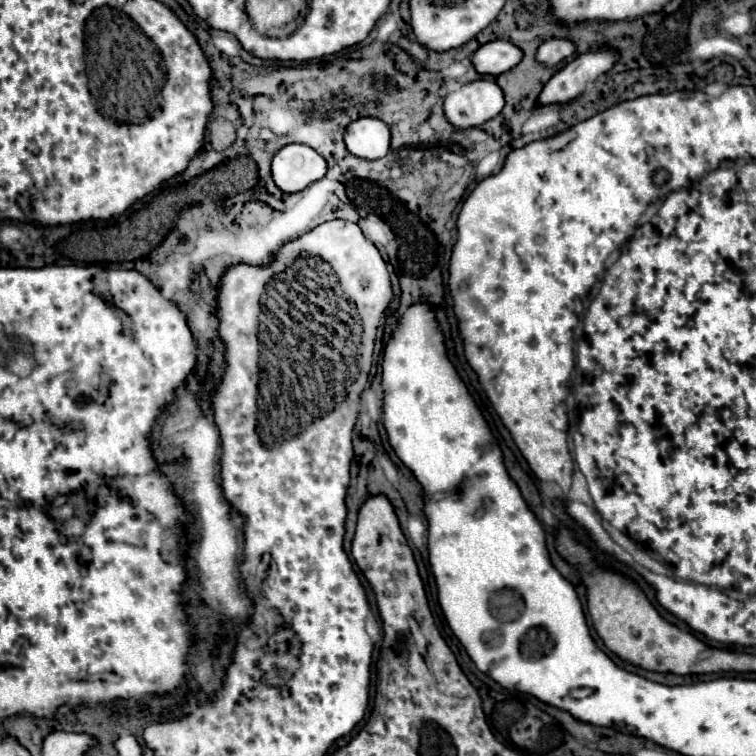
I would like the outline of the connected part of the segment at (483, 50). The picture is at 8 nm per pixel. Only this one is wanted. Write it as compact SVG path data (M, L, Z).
M491 41L473 53L471 63L475 71L481 75L501 75L511 67L515 67L521 59L523 59L523 51L513 43Z

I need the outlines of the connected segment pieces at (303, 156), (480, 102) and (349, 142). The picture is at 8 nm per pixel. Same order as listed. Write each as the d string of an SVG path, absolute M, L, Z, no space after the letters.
M285 145L271 163L273 181L285 193L303 191L309 183L321 179L327 171L325 159L309 145Z
M479 79L463 85L445 97L445 117L455 129L479 127L501 113L505 101L495 81Z
M361 117L347 125L343 139L351 155L367 161L375 161L387 155L391 135L389 135L389 127L381 119Z

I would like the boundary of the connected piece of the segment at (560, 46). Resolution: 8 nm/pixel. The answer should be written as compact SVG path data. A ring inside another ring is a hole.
M549 39L549 41L539 45L537 61L543 63L545 67L555 67L561 61L565 61L567 57L571 57L573 53L575 53L575 45L571 45L571 41L567 41L567 39Z

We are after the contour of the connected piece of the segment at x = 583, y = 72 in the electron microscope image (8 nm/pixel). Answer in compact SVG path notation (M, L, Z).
M585 53L569 61L561 71L557 71L537 97L537 105L565 105L577 99L587 83L595 81L599 75L607 73L615 65L611 53Z

